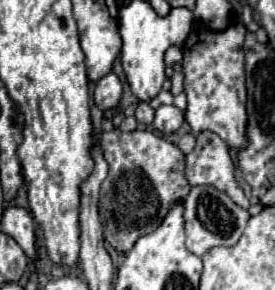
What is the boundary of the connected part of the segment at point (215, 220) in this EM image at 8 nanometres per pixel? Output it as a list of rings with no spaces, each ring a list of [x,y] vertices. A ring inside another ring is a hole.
[[[206,185],[192,187],[190,195],[184,201],[184,223],[186,223],[186,249],[202,257],[212,247],[232,247],[244,233],[244,227],[250,219],[250,213],[238,207],[226,193]]]

